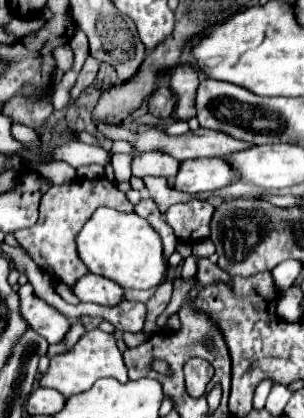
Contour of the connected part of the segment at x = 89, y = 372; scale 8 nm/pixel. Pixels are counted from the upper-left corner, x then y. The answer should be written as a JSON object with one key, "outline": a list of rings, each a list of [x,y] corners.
{"outline":[[[90,330],[86,332],[68,352],[58,354],[50,360],[48,370],[40,376],[40,386],[44,388],[54,388],[58,390],[62,396],[72,396],[76,392],[86,392],[88,388],[92,388],[92,384],[98,378],[116,378],[118,382],[128,382],[128,374],[124,368],[124,360],[122,354],[116,346],[116,338],[108,332],[102,330]]]}

